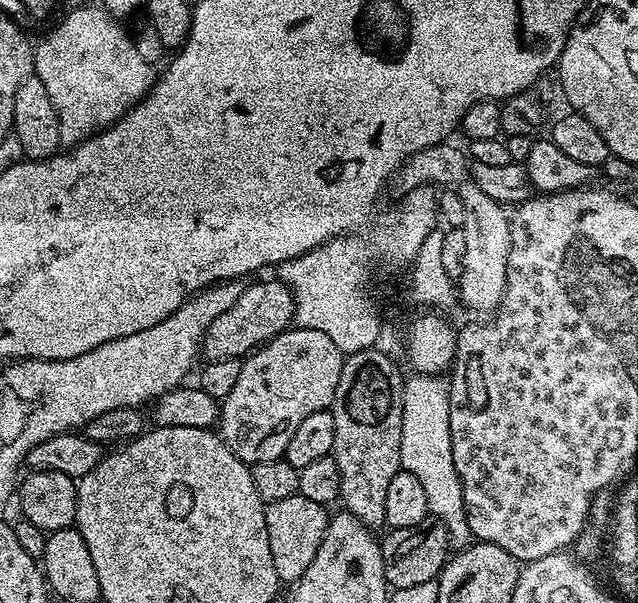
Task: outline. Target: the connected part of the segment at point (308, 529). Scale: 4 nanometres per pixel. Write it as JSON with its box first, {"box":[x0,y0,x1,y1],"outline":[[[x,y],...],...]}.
{"box":[266,492,330,583],"outline":[[[299,492],[287,499],[279,499],[279,503],[266,505],[267,539],[271,542],[271,560],[275,562],[278,582],[295,583],[303,571],[311,567],[311,559],[315,559],[315,551],[319,551],[319,543],[323,543],[330,516],[326,506],[307,499]]]}

